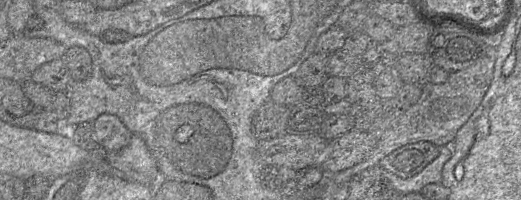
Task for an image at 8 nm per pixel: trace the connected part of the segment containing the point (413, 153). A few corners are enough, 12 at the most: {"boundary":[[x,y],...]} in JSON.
{"boundary":[[429,141],[411,142],[379,167],[401,178],[422,171],[439,153]]}

